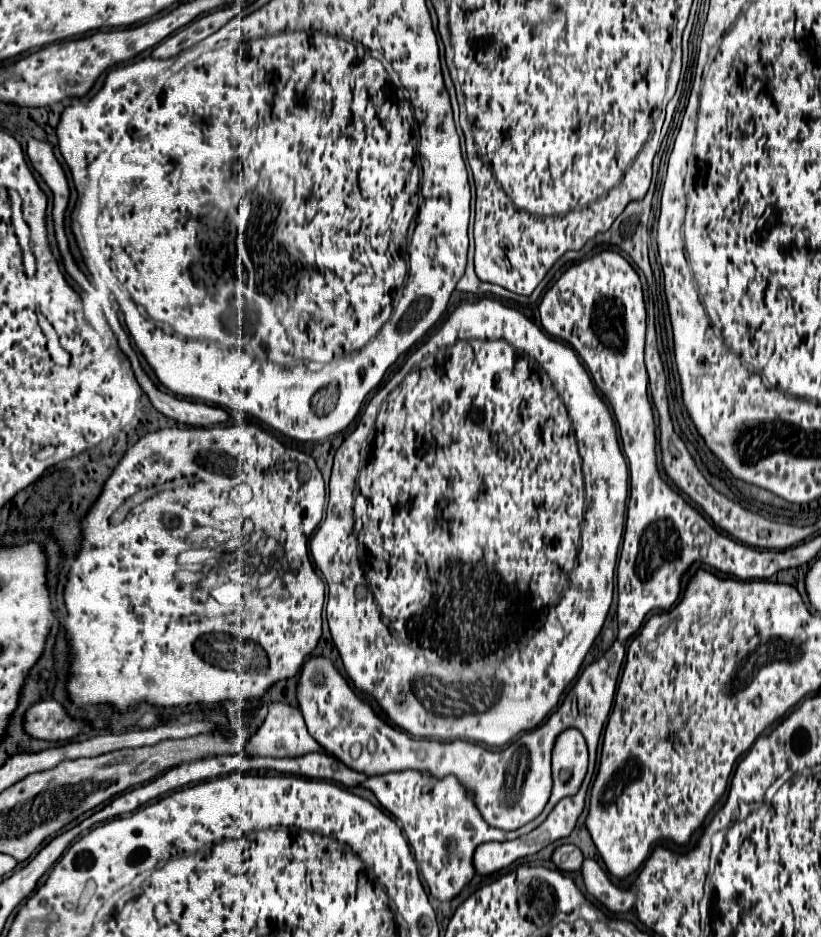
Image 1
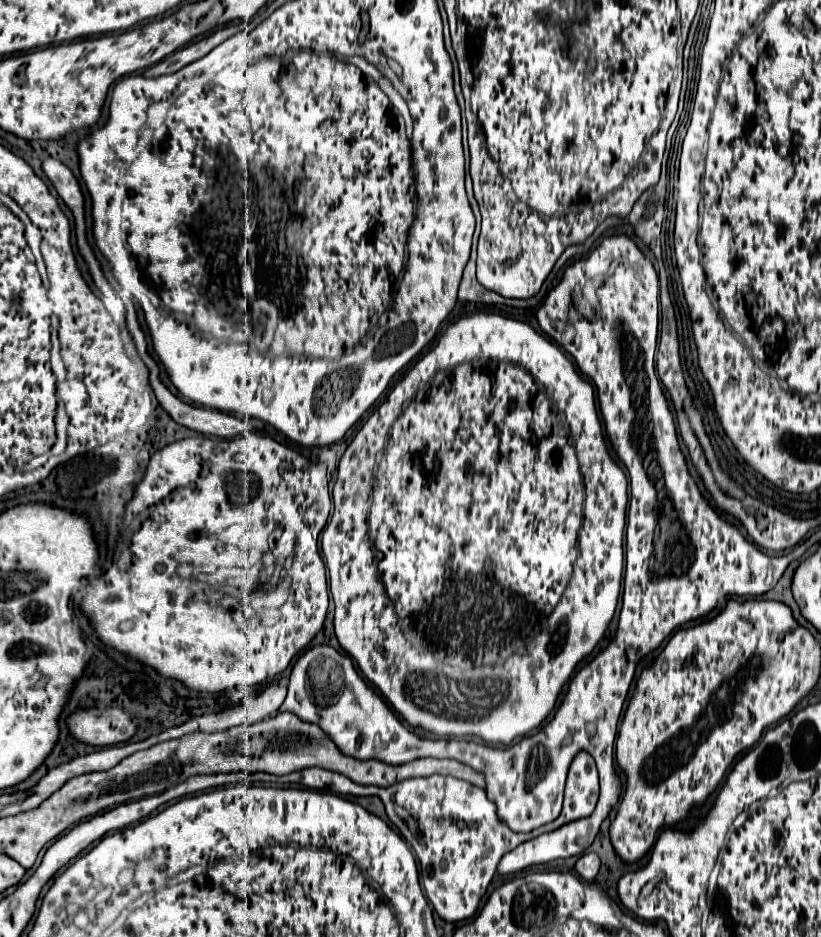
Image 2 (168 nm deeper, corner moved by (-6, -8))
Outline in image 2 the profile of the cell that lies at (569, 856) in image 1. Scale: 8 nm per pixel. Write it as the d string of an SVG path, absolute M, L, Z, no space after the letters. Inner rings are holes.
M586 853L586 855L582 855L580 859L578 859L578 863L576 863L576 871L582 875L582 879L586 879L586 881L590 881L590 879L594 879L596 875L598 875L598 871L600 871L600 857L596 855L596 853Z

